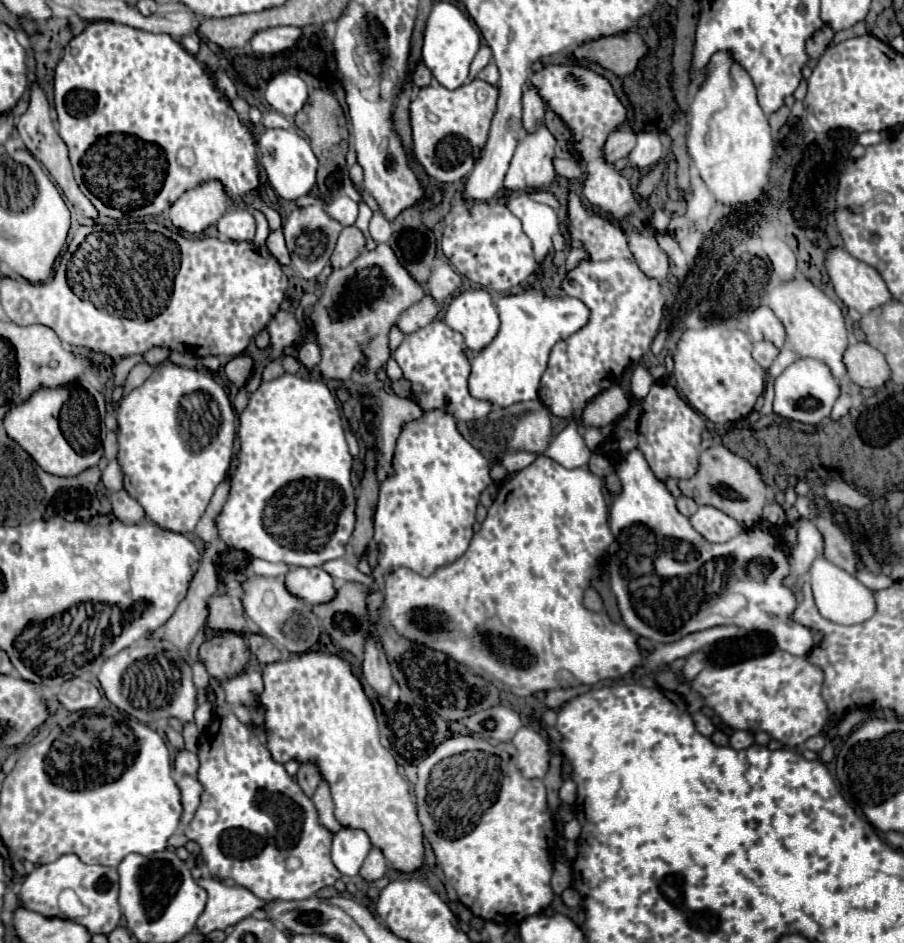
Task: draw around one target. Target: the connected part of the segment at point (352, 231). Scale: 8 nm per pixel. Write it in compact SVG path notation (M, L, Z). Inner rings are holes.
M345 227L341 231L341 235L337 239L337 247L331 255L331 267L343 269L363 251L365 251L365 235L357 227Z

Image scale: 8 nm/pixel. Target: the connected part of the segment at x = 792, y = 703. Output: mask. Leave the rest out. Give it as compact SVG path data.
M775 649L769 655L747 659L737 665L703 669L691 681L691 689L697 691L705 705L731 729L743 729L747 733L757 733L757 729L761 729L771 739L795 747L819 735L827 723L829 711L821 697L821 683L823 671L819 667L805 661L805 657Z

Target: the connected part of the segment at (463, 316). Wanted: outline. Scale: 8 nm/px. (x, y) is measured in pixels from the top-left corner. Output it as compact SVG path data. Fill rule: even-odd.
M485 289L463 291L457 295L447 307L445 323L463 335L465 345L473 353L485 349L499 331L499 315Z

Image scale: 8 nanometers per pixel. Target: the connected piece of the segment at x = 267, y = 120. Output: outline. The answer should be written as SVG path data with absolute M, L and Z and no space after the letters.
M273 109L271 111L265 111L263 113L263 125L269 129L269 127L283 127L283 129L289 129L289 127L293 127L295 123L293 121L289 121L289 119L285 119L281 113L275 113Z

